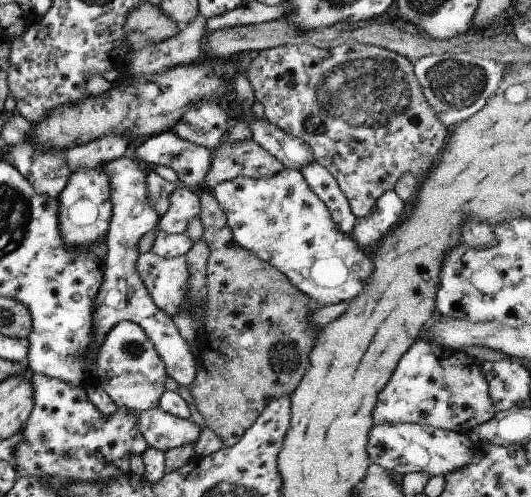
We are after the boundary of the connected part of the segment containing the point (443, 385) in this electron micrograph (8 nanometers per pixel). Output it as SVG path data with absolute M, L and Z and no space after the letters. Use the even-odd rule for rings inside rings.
M419 338L399 359L389 382L378 394L372 417L375 425L417 423L465 435L496 414L480 362L462 350Z

